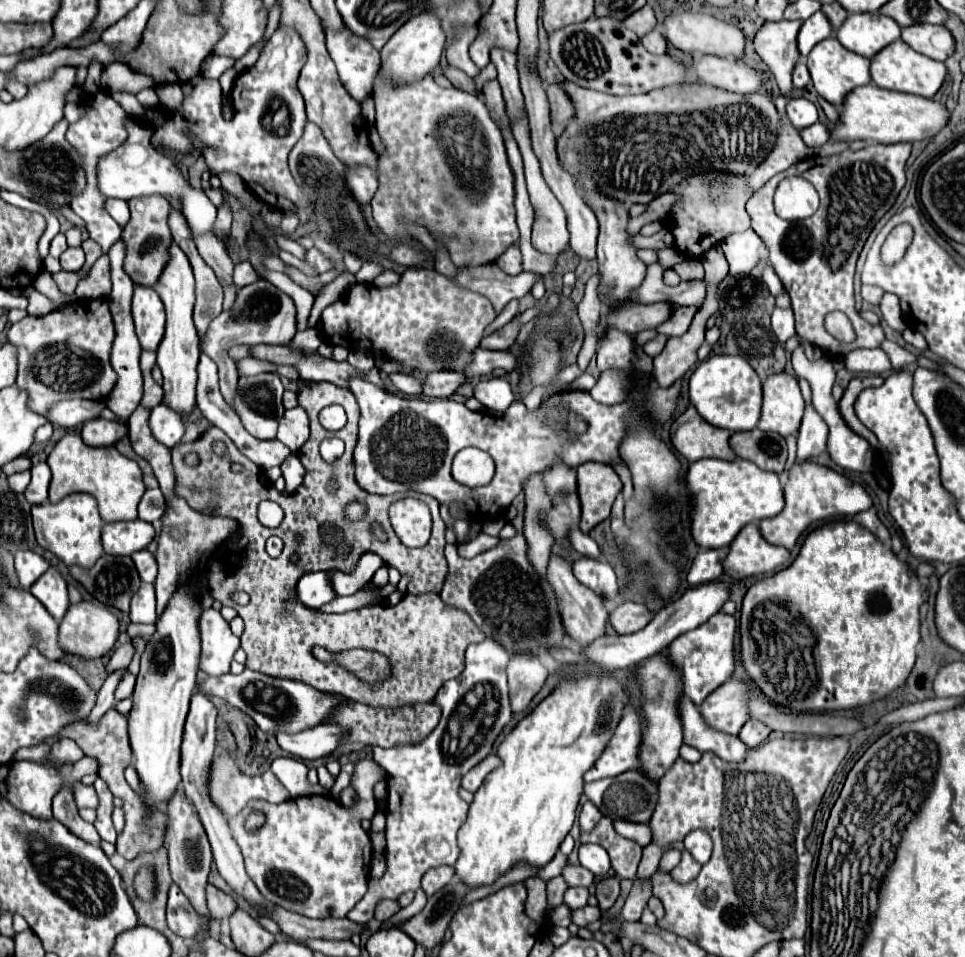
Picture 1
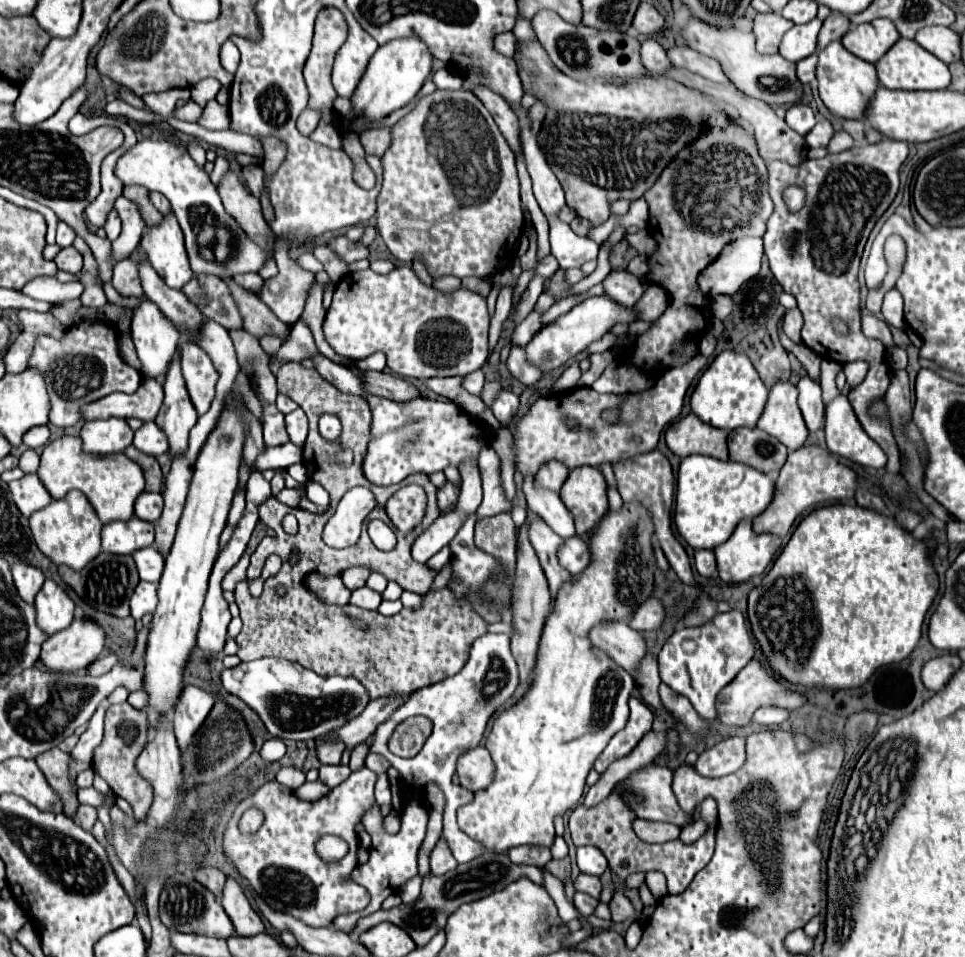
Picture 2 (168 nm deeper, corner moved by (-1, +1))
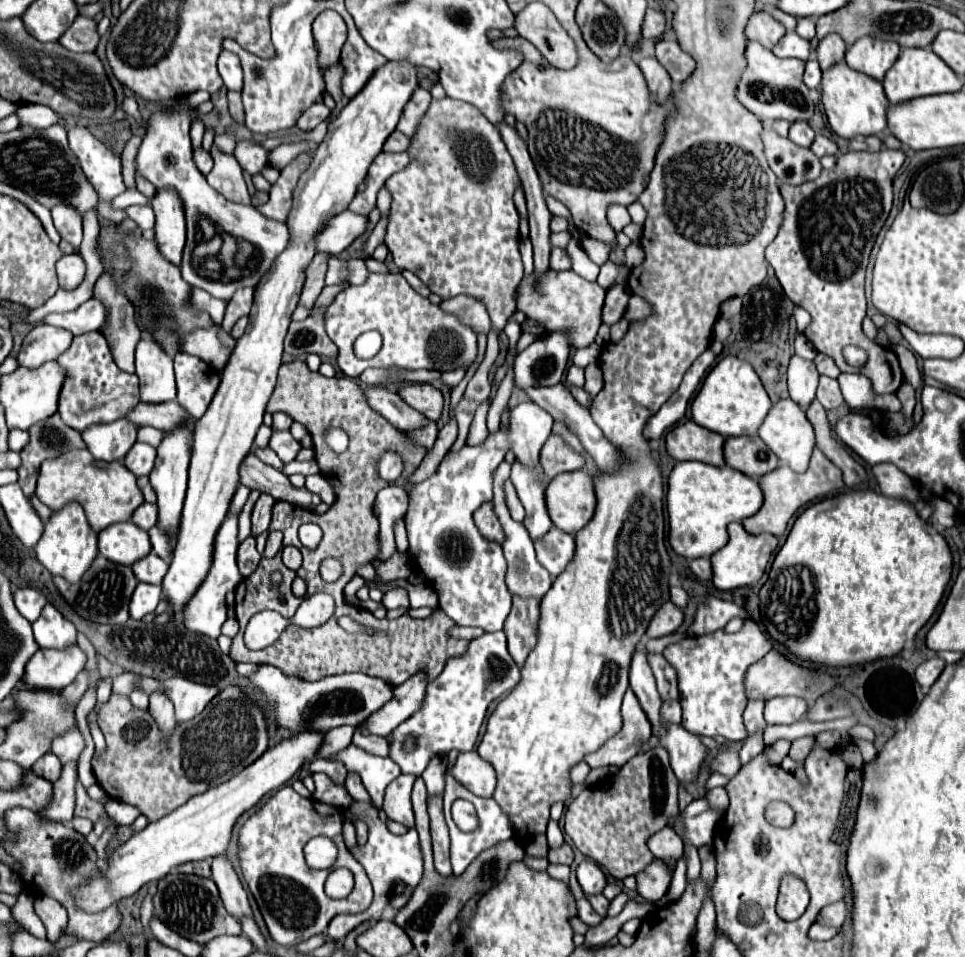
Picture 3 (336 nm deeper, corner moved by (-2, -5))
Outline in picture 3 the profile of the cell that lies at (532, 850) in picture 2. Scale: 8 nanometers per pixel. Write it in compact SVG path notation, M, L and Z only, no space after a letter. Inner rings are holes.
M536 834L528 844L526 844L526 854L532 856L546 856L548 854L548 842L544 834Z

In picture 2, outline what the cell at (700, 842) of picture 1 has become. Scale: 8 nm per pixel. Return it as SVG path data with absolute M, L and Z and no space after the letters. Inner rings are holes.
M706 798L701 803L700 817L704 820L707 827L715 826L717 823L718 811L717 804L713 798Z

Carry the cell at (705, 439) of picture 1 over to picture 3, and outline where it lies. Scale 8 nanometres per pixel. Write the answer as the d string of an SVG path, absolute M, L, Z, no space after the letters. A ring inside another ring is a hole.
M696 422L674 426L666 434L666 450L674 460L698 460L712 466L724 466L724 438L712 430L700 428Z

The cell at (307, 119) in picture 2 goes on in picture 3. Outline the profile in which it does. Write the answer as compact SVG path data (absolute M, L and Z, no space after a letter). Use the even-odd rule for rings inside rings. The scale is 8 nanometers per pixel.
M316 102L316 104L312 104L302 116L300 116L300 120L298 120L298 128L300 130L314 130L322 120L326 120L330 116L330 110L322 104L322 102Z

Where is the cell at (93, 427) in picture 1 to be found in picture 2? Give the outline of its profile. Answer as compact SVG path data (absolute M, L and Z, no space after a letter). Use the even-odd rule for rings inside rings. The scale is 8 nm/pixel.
M123 418L91 420L85 422L81 430L81 440L85 452L113 454L113 452L123 452L131 444L133 430Z

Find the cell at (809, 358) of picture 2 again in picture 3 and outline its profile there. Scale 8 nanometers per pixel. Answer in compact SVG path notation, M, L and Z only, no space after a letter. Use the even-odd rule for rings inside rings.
M825 375L820 376L816 398L826 410L838 408L845 404L837 379Z

